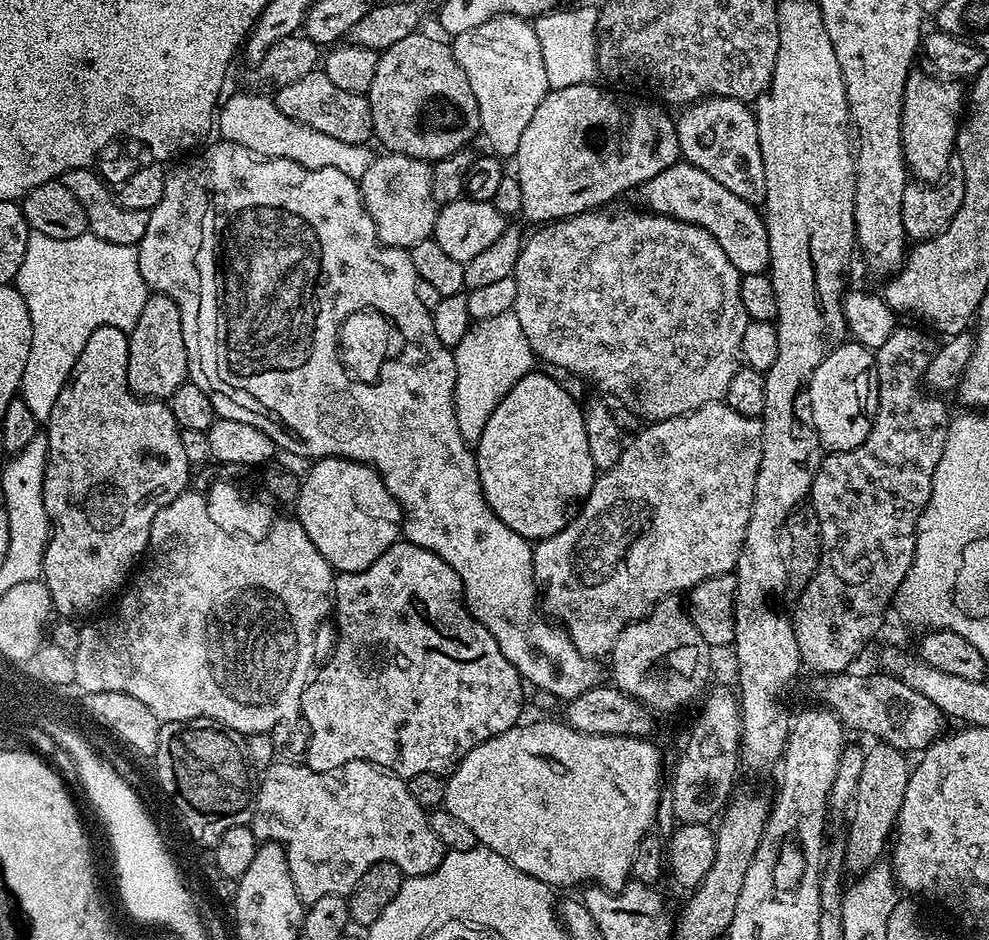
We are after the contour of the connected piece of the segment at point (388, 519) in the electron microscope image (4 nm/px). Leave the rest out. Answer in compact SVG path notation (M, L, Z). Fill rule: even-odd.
M325 456L309 467L295 498L294 507L295 519L299 520L306 530L310 542L323 554L333 569L341 568L341 573L344 574L356 574L369 567L381 555L382 550L393 543L392 520L399 521L402 516L400 505L393 500L390 490L386 490L380 473L371 464L346 460L343 456Z

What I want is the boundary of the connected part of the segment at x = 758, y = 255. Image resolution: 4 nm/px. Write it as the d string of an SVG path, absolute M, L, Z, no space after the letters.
M677 162L645 181L642 191L643 207L647 211L657 216L673 216L676 220L705 228L722 246L722 250L726 250L726 258L730 258L730 262L734 262L744 276L769 271L772 259L768 227L764 224L763 215L753 205L738 198L738 194L730 194L722 182L714 182L706 170L687 162Z

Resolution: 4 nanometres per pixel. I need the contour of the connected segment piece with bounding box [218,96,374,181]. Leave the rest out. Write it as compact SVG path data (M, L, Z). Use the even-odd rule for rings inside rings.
M232 96L223 101L218 112L218 132L231 144L246 146L259 156L278 156L298 162L307 168L333 168L342 170L354 181L359 181L362 174L372 165L374 152L368 144L351 144L330 138L309 124L300 124L294 118L278 110L275 99L264 96ZM225 103L225 104L224 104Z

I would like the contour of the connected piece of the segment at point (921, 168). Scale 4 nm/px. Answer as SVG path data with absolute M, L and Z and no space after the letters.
M913 70L908 74L908 81L904 87L904 109L902 110L902 142L904 143L904 162L908 165L911 175L915 177L917 181L920 182L936 182L945 175L944 172L948 168L948 163L953 163L954 160L954 149L956 146L956 134L958 131L958 119L956 120L956 115L960 112L960 88L959 83L956 82L944 82L948 84L938 84L936 82L930 82L926 80L918 70Z

